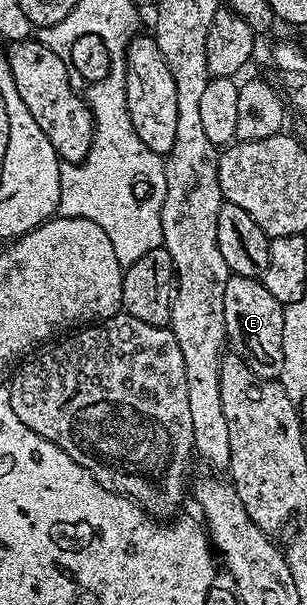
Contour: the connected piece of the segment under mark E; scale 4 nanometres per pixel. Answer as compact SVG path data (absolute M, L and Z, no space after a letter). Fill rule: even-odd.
M232 275L231 280L225 285L225 329L227 330L226 342L229 344L230 350L234 354L241 357L241 361L245 361L245 365L249 369L253 369L253 373L259 379L278 380L279 374L283 371L283 312L284 304L277 301L277 297L273 297L273 293L269 293L269 289L265 289L262 278L250 279L249 277L241 277L240 275Z

